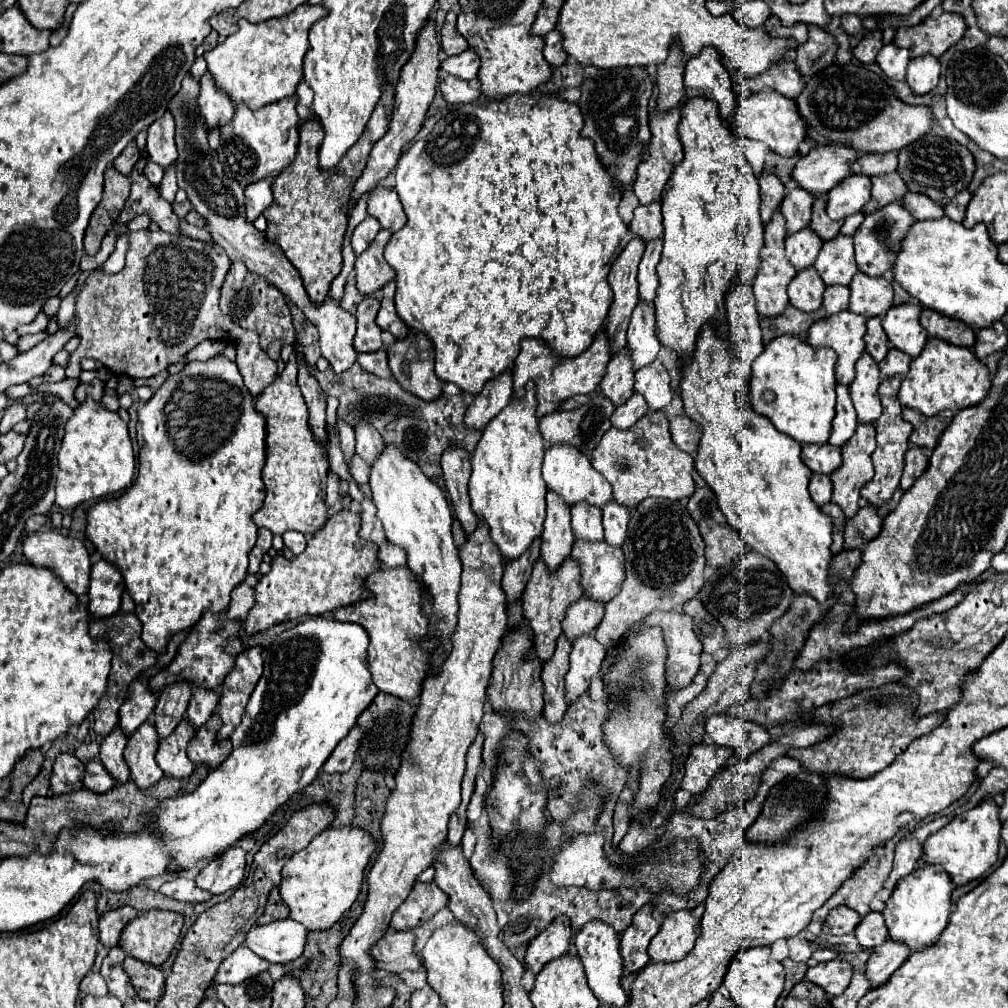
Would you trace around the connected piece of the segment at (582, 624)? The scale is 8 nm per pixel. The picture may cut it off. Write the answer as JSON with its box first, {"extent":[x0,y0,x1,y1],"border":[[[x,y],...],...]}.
{"extent":[562,596,604,642],"border":[[[582,596],[574,604],[570,604],[570,608],[566,610],[562,628],[568,640],[572,642],[582,632],[594,632],[596,626],[602,622],[602,618],[604,618],[604,602]]]}

